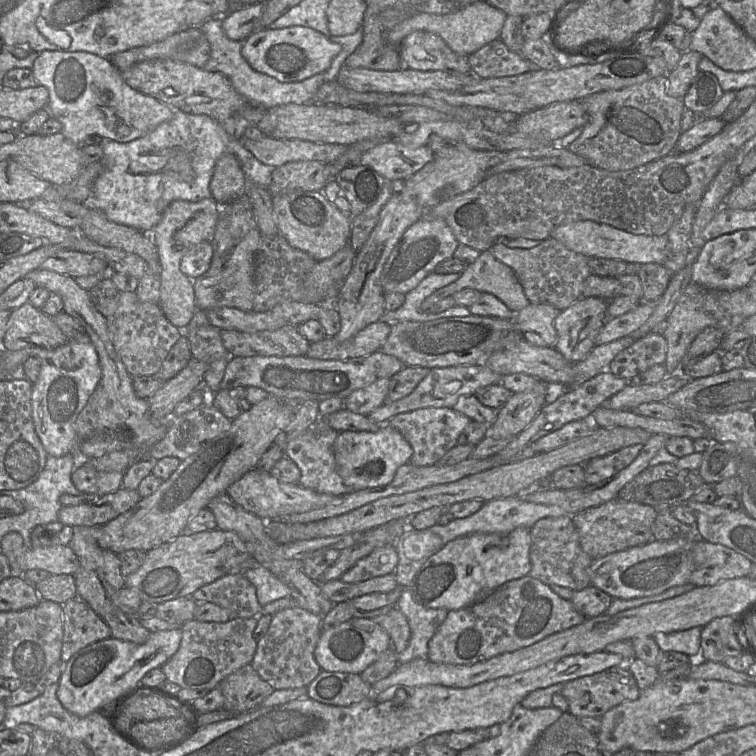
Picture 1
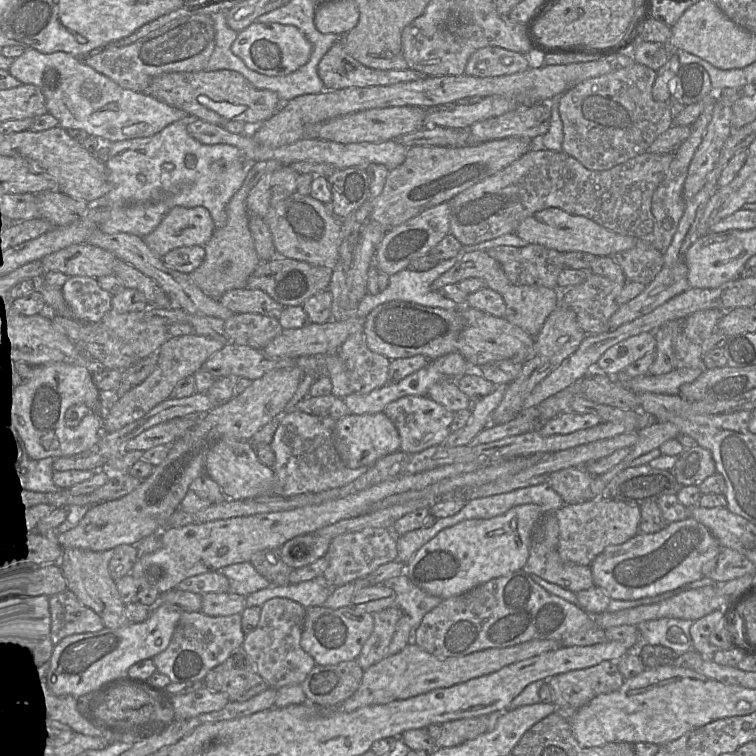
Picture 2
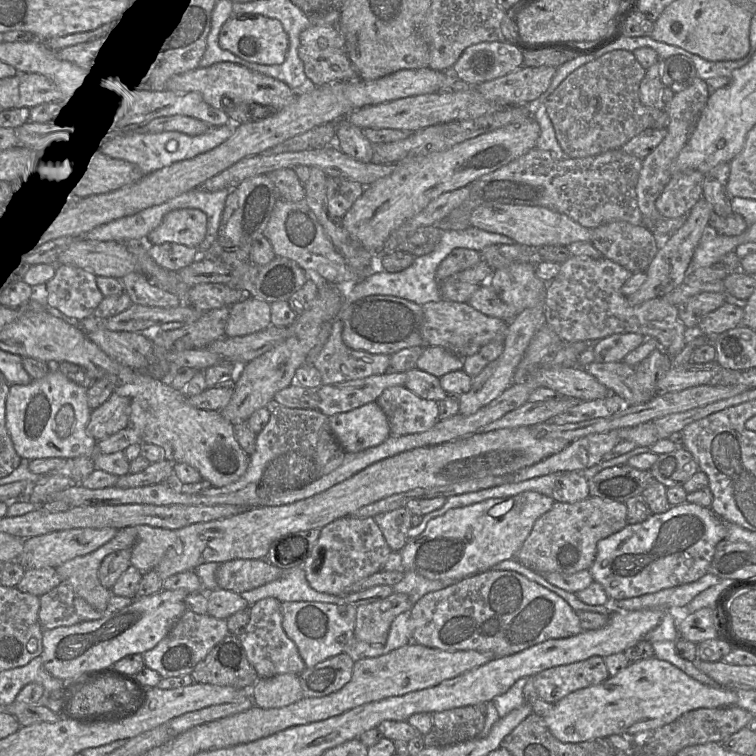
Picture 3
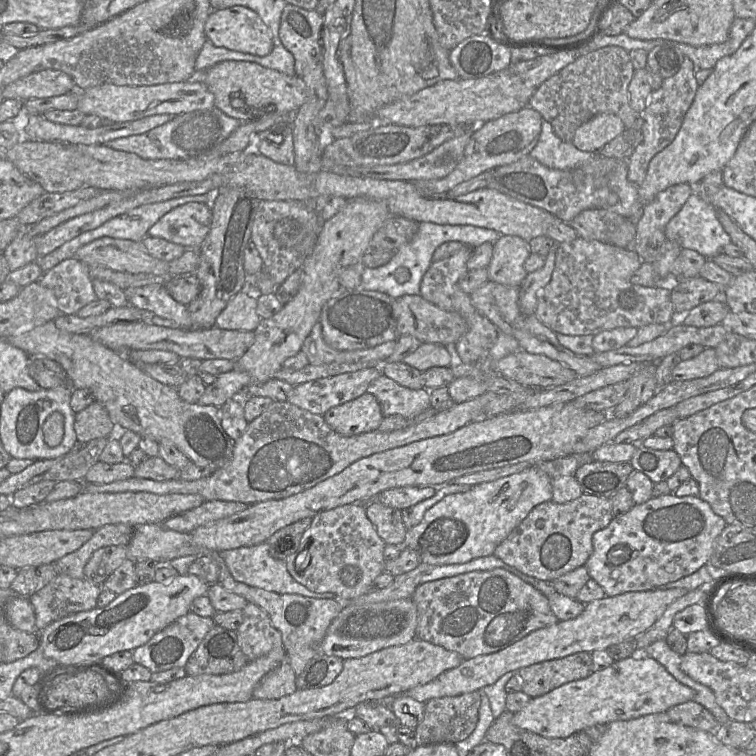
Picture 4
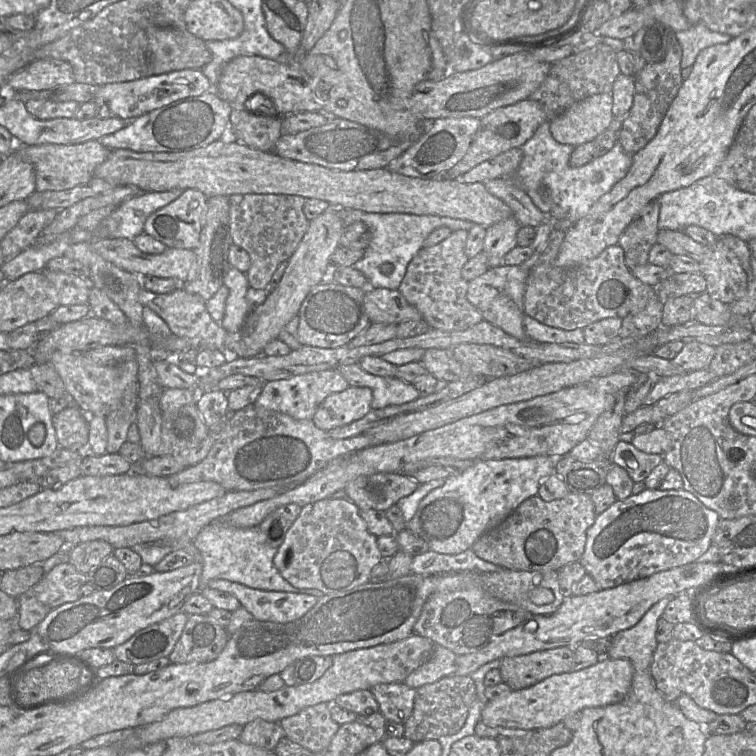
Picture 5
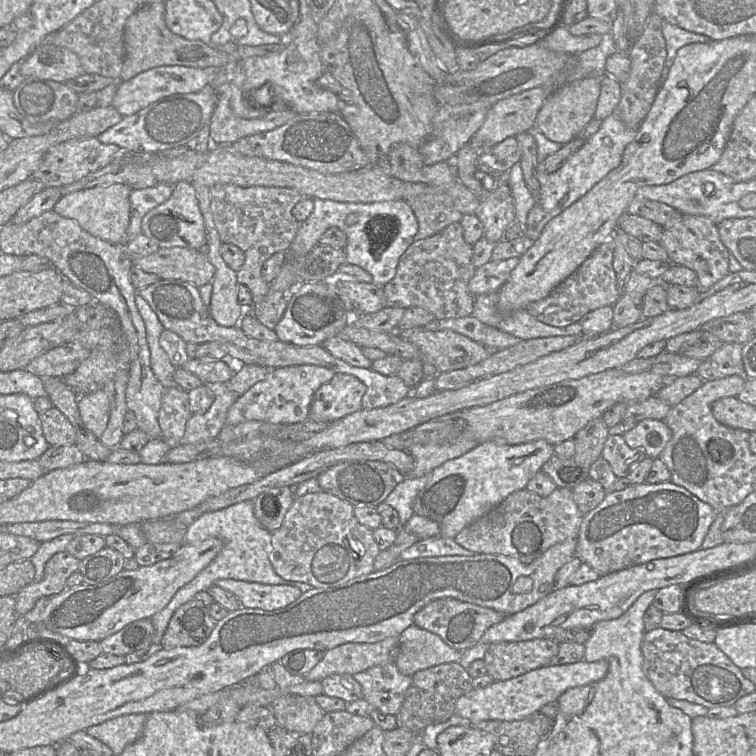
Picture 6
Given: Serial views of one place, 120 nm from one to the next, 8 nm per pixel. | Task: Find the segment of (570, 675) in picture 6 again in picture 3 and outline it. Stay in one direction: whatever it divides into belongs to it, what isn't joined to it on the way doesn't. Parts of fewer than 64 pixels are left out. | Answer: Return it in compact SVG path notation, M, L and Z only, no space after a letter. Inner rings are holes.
M653 657L631 662L615 676L571 692L553 705L544 720L559 741L579 743L613 734L650 732L688 711L736 706L737 700L735 690L703 684L671 663Z

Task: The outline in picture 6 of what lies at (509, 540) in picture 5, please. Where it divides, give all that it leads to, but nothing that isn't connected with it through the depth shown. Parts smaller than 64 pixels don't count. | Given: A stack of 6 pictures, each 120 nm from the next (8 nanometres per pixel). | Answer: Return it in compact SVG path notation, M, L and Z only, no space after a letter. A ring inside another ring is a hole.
M557 487L546 497L521 489L465 527L453 540L474 553L500 554L530 564L555 544L578 538L582 519L572 491L567 488Z

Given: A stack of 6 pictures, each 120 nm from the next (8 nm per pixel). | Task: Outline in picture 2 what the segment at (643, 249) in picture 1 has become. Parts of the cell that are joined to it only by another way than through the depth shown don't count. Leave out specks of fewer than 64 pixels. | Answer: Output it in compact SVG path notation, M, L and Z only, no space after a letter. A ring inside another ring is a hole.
M546 208L524 219L515 234L529 244L564 252L585 252L595 256L611 256L629 250L635 246L639 238L615 233L604 228L584 216L573 215L559 208Z

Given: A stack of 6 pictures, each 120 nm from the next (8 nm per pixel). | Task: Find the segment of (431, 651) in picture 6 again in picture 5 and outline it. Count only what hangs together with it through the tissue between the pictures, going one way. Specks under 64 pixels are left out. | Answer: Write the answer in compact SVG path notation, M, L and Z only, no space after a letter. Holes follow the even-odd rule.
M434 645L429 658L415 671L413 671L404 683L413 689L433 683L443 677L455 675L458 656L451 650Z

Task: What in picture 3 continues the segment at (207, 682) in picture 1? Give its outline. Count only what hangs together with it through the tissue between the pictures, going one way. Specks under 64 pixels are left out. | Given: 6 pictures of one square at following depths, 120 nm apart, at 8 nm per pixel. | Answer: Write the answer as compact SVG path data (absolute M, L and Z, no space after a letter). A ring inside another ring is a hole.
M187 610L175 622L165 638L154 648L142 653L145 667L156 671L162 678L191 674L210 650L229 634L226 619L218 619L209 614L196 614Z

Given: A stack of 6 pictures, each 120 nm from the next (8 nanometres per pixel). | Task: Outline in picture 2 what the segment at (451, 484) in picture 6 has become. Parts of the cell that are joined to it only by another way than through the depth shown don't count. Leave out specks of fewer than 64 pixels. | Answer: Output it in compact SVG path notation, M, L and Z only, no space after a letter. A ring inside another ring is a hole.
M523 504L491 519L470 519L445 528L424 544L405 567L408 578L424 592L447 599L470 591L491 579L522 570L527 562L533 527L544 514L536 504Z

